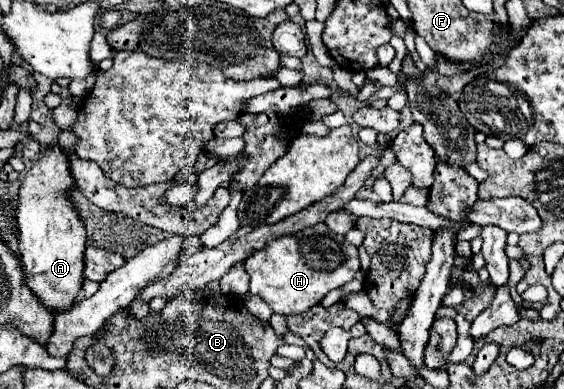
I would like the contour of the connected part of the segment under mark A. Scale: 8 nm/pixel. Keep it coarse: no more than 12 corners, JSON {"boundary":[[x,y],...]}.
{"boundary":[[54,146],[24,174],[24,282],[52,312],[84,282],[86,230]]}

